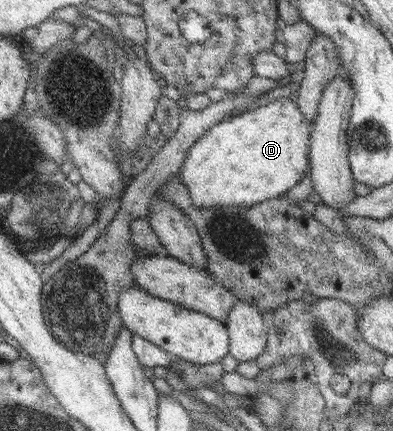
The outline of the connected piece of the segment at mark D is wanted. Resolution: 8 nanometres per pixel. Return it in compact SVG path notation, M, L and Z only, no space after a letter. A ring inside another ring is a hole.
M282 97L253 111L244 110L226 117L196 141L180 168L180 178L189 189L196 206L209 211L218 206L251 207L262 201L277 198L294 188L309 168L309 135L311 122L291 97Z

